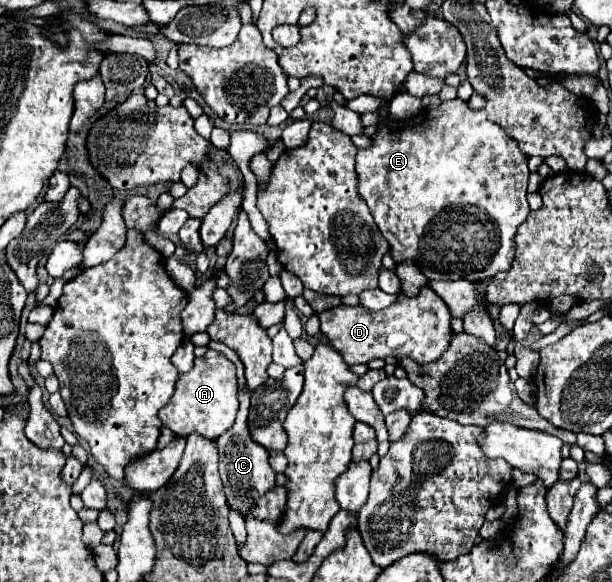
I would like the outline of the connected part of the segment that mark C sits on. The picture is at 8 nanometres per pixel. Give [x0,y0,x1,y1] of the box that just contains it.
[216,386,276,516]

